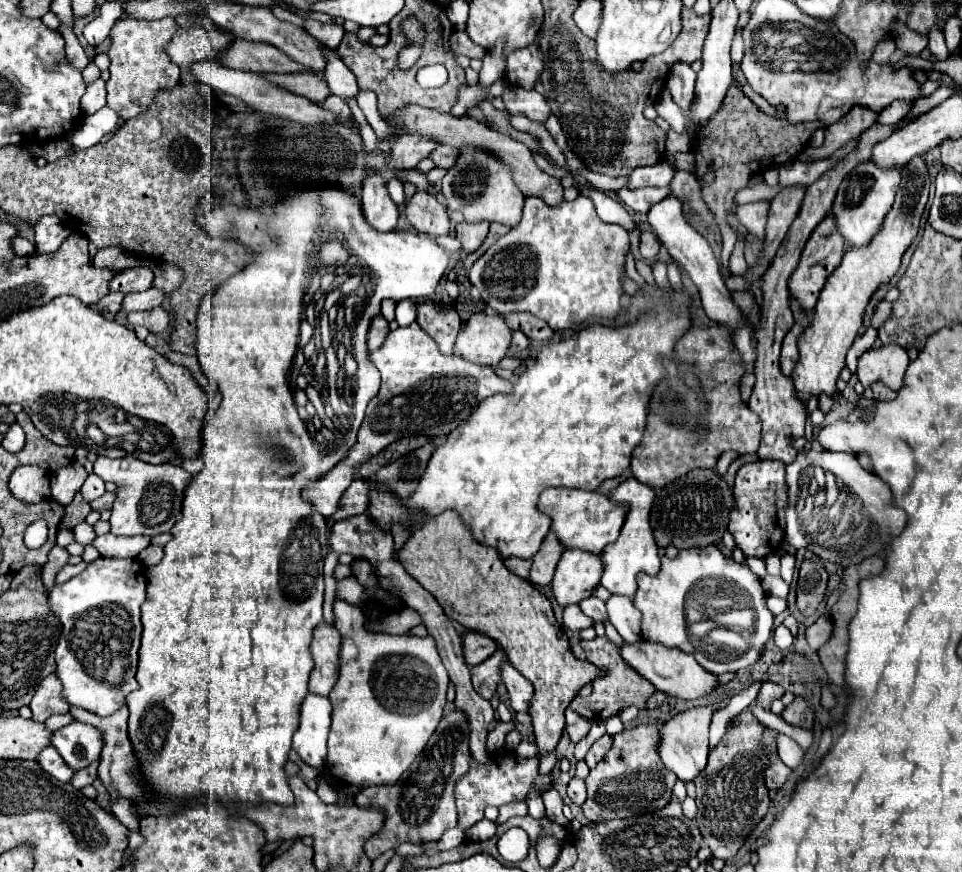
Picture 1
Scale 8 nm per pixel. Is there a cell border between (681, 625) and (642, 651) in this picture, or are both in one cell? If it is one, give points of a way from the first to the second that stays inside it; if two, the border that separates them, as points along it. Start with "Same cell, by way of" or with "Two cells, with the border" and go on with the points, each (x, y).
Two cells, with the border (641, 639), (660, 643), (670, 648), (679, 648), (686, 652), (686, 654), (692, 654), (696, 662), (704, 670), (707, 670), (710, 674), (717, 675)

